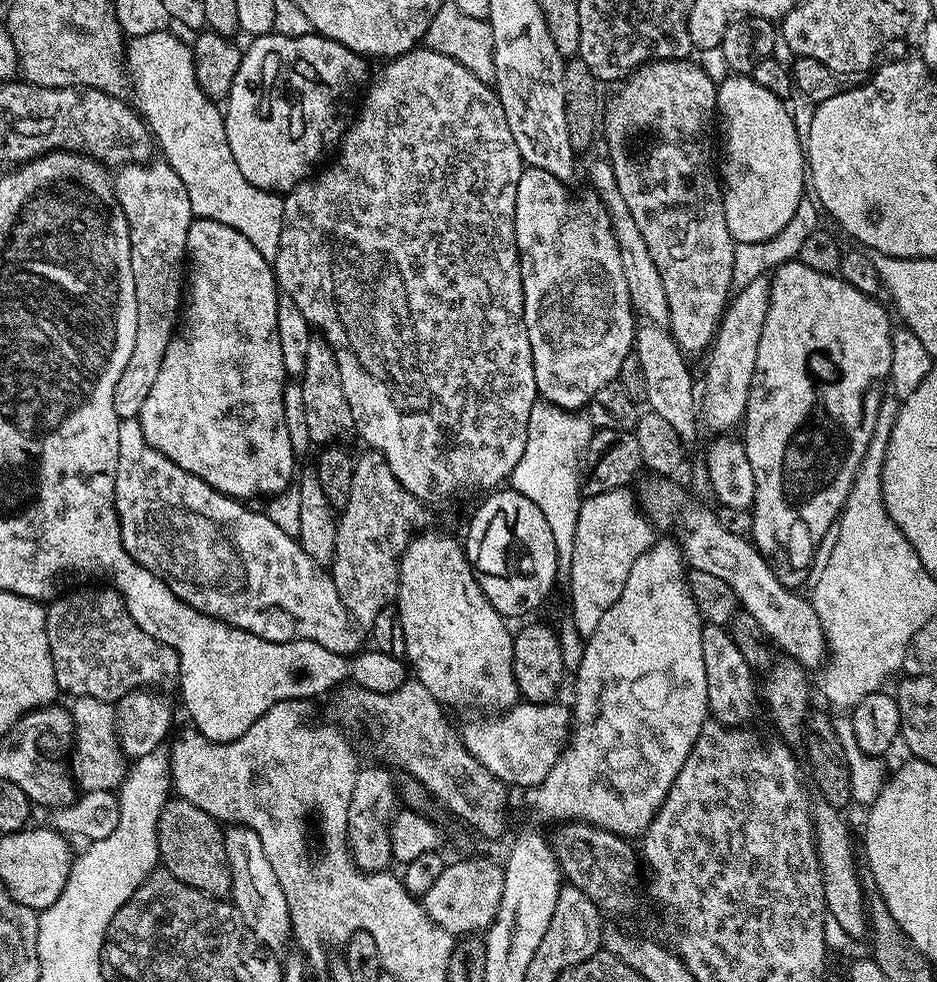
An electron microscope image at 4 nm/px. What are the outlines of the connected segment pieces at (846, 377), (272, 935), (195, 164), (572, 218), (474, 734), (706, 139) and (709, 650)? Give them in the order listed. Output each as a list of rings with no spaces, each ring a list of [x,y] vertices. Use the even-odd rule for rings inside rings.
[[[800,259],[787,260],[779,264],[771,273],[770,298],[766,310],[766,322],[762,322],[762,338],[758,338],[758,362],[754,366],[754,378],[748,395],[748,405],[742,421],[742,439],[746,458],[750,458],[750,470],[754,474],[754,502],[750,509],[752,515],[752,533],[750,539],[758,551],[768,559],[774,574],[788,588],[799,589],[800,583],[808,576],[812,568],[812,560],[817,559],[816,548],[822,542],[826,530],[834,527],[840,511],[844,509],[846,498],[852,489],[854,474],[866,454],[873,433],[874,420],[878,415],[879,402],[882,397],[880,387],[885,387],[890,374],[890,338],[894,327],[888,321],[888,312],[879,304],[879,299],[862,294],[862,290],[854,290],[845,280],[836,274],[822,274],[818,270],[810,270]]]
[[[243,826],[229,827],[224,833],[224,849],[232,871],[230,900],[242,914],[246,926],[250,926],[250,930],[265,949],[277,950],[276,948],[282,947],[284,943],[288,944],[292,935],[292,924],[286,897],[282,894],[278,874],[274,874],[274,866],[270,866],[270,858],[266,858],[262,850],[258,834]]]
[[[165,29],[131,37],[125,45],[126,70],[136,86],[137,109],[144,116],[145,123],[152,132],[159,149],[161,146],[163,152],[161,155],[165,163],[169,164],[182,180],[193,215],[197,219],[220,221],[223,225],[238,230],[253,243],[254,248],[269,263],[273,263],[281,241],[281,224],[284,217],[283,197],[275,192],[256,188],[238,170],[238,164],[226,139],[223,111],[215,101],[204,95],[201,87],[198,86],[191,47],[171,32]]]
[[[525,167],[522,178],[518,178],[518,198],[514,206],[514,228],[516,230],[516,249],[520,252],[520,277],[524,295],[524,325],[530,338],[530,350],[534,362],[534,382],[536,391],[550,404],[569,410],[583,409],[583,404],[591,405],[602,386],[613,383],[619,377],[622,362],[633,351],[633,340],[638,327],[637,317],[632,310],[630,294],[626,290],[626,274],[622,274],[622,258],[618,250],[616,236],[612,233],[612,221],[601,197],[596,194],[584,196],[581,200],[568,197],[565,181],[559,180],[546,170]]]
[[[518,702],[513,708],[499,714],[481,716],[484,716],[481,720],[472,720],[462,728],[462,739],[466,750],[470,750],[470,754],[478,758],[478,762],[482,762],[482,766],[486,766],[486,770],[490,770],[494,778],[498,778],[505,786],[511,786],[513,789],[516,787],[534,790],[544,781],[546,774],[554,770],[556,759],[564,753],[564,746],[568,742],[572,726],[572,713],[565,705],[563,708],[560,702],[547,704]]]
[[[654,60],[642,68],[636,69],[619,85],[620,88],[608,100],[608,105],[602,108],[602,140],[608,143],[606,159],[614,170],[614,178],[618,182],[618,190],[630,210],[634,214],[634,222],[638,222],[638,230],[646,241],[646,250],[650,250],[650,258],[654,258],[654,266],[658,266],[658,274],[662,278],[662,287],[666,290],[666,302],[668,303],[668,322],[671,336],[676,340],[677,346],[684,354],[690,352],[703,353],[711,345],[714,335],[724,316],[725,309],[730,301],[730,293],[733,291],[732,271],[734,270],[734,254],[736,253],[736,241],[732,239],[730,230],[726,226],[726,214],[724,213],[724,194],[718,172],[712,169],[712,119],[717,119],[716,89],[717,81],[711,80],[698,65],[687,60]]]
[[[704,624],[702,630],[702,662],[706,662],[706,698],[711,719],[717,724],[740,726],[756,712],[756,700],[758,704],[758,680],[755,680],[754,670],[742,658],[742,650],[734,646],[734,638],[727,627],[718,624]]]

